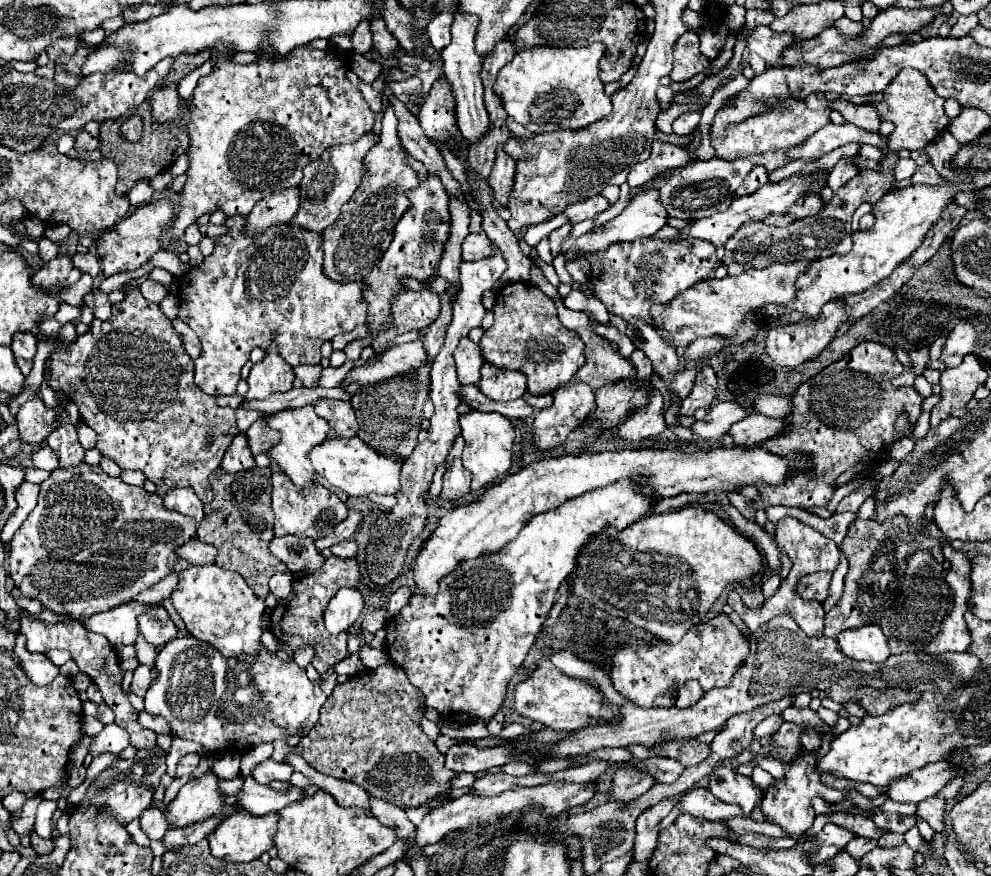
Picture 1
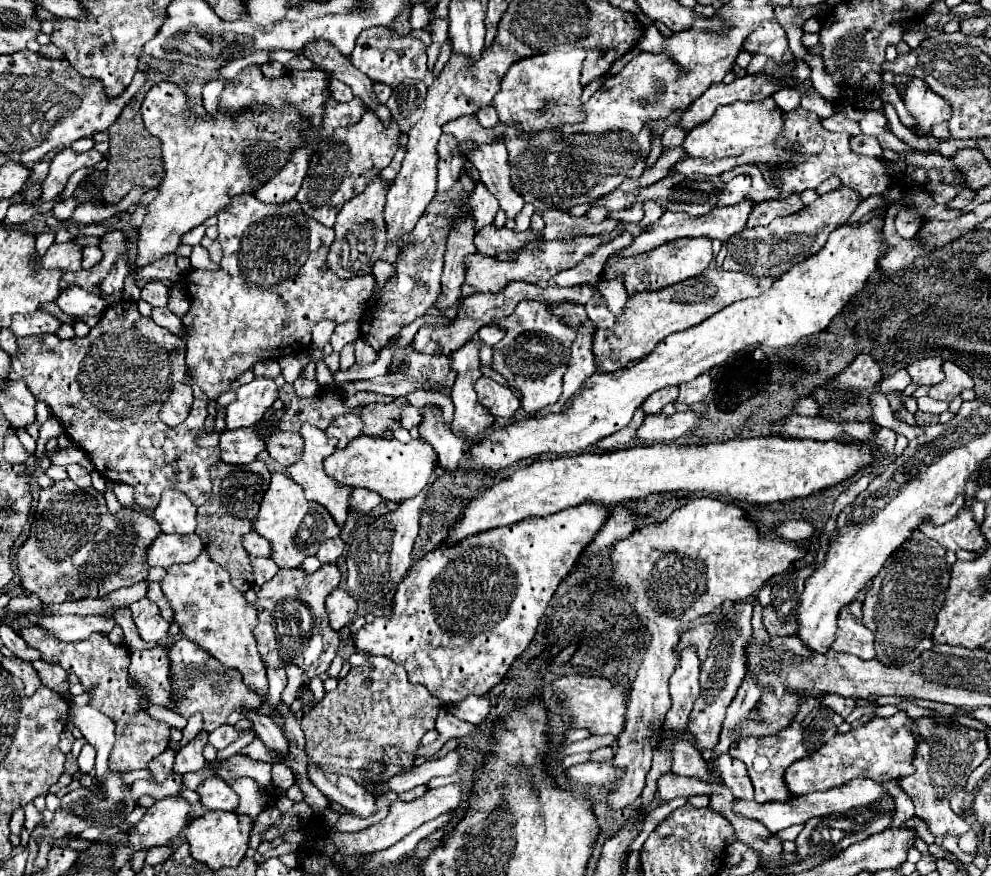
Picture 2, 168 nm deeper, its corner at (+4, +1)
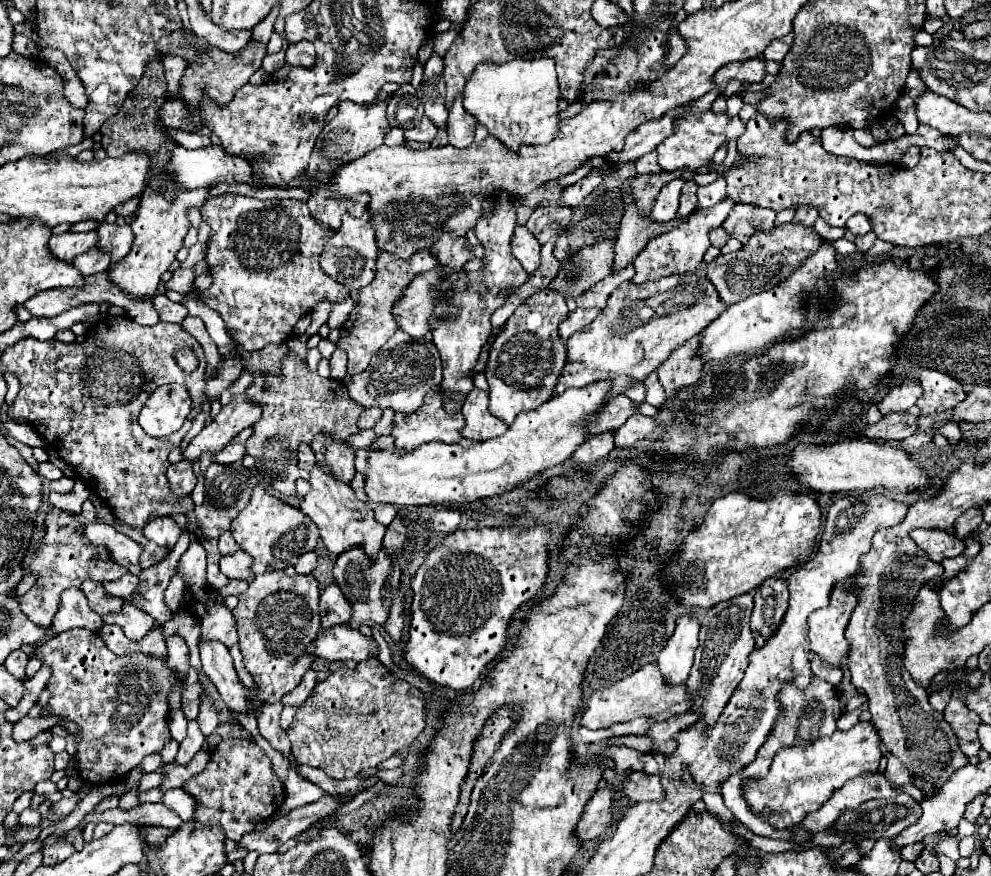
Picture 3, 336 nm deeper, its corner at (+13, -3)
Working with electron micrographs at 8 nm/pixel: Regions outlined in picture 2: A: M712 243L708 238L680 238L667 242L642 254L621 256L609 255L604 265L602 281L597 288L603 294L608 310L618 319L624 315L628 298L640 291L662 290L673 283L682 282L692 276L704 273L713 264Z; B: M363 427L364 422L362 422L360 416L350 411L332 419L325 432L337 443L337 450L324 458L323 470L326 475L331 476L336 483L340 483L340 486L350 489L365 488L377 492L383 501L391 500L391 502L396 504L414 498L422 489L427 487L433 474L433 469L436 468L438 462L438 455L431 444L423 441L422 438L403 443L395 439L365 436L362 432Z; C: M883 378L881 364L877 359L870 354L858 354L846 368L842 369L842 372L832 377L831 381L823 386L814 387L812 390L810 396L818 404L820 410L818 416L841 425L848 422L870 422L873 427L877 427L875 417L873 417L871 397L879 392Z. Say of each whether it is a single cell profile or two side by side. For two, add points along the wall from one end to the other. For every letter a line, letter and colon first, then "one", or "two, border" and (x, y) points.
A: two, border (602, 280), (618, 278), (629, 296)
B: two, border (362, 435), (357, 435), (343, 448), (337, 449)
C: one

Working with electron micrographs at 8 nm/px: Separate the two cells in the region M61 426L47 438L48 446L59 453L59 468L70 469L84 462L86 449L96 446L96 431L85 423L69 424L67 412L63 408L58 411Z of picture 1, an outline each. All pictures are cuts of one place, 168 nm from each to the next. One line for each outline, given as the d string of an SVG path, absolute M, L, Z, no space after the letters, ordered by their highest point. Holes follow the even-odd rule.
M58 411L61 426L47 438L48 446L59 453L59 468L70 469L84 462L85 450L78 441L76 426L67 422L67 412Z
M78 422L75 426L80 446L84 450L94 448L96 446L96 431L81 422Z

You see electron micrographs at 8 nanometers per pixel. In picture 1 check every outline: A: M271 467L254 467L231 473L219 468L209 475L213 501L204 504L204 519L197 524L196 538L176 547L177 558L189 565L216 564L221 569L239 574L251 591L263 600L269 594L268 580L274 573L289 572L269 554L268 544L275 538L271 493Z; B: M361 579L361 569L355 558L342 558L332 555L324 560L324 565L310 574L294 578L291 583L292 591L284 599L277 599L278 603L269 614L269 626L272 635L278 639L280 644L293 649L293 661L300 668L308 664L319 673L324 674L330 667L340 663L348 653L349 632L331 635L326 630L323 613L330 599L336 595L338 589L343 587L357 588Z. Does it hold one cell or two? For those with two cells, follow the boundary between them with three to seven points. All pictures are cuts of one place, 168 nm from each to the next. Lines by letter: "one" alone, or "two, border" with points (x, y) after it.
A: two, border (196, 538), (214, 547), (216, 550), (215, 563)
B: two, border (295, 652), (300, 647), (307, 645), (312, 650), (311, 662)

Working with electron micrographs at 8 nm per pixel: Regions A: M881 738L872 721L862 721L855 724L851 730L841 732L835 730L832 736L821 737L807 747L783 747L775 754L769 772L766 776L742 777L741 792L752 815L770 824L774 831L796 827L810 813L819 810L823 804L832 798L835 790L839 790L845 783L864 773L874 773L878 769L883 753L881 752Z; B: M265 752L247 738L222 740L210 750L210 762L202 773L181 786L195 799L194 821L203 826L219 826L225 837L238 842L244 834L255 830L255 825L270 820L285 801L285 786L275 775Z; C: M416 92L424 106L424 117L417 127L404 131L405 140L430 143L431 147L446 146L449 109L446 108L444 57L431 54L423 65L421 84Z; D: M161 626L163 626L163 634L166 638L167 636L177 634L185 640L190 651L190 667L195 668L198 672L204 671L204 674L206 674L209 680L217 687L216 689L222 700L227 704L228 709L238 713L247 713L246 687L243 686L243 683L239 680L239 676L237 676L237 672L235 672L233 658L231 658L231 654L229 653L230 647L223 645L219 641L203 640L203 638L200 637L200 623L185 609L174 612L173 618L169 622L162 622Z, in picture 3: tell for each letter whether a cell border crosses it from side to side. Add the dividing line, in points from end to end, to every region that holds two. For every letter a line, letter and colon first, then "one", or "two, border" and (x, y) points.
A: one
B: one
C: two, border (424, 117), (426, 116), (436, 127), (436, 133), (430, 143)
D: two, border (200, 637), (197, 640), (197, 646), (203, 670)

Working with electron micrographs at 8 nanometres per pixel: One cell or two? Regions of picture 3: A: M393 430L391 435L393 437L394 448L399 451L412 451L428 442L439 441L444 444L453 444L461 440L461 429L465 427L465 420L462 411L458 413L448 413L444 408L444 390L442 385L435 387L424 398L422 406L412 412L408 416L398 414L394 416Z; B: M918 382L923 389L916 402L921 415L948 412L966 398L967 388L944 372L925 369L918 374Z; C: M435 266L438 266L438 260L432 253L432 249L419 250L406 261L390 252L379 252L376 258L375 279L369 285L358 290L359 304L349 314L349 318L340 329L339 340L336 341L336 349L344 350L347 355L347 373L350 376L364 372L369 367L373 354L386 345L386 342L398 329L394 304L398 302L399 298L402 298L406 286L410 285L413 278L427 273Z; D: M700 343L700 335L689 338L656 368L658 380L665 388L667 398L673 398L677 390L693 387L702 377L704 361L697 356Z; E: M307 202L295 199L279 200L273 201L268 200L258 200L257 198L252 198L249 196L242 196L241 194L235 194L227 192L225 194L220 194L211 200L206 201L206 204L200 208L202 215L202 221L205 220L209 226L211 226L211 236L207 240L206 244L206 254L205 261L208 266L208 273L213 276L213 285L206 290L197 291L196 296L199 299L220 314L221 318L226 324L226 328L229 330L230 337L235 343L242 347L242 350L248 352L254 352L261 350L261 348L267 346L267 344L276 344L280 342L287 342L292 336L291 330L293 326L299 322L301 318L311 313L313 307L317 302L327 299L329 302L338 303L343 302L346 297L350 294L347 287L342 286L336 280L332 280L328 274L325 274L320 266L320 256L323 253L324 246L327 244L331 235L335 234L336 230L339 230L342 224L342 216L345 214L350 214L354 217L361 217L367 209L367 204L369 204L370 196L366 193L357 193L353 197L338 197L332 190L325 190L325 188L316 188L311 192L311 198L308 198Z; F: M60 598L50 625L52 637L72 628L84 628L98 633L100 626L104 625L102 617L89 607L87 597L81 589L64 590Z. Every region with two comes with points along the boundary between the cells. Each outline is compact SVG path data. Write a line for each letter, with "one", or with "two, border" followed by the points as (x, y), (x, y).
A: one
B: one
C: one
D: one
E: two, border (306, 202), (309, 213), (316, 220), (326, 227), (335, 230)
F: one

